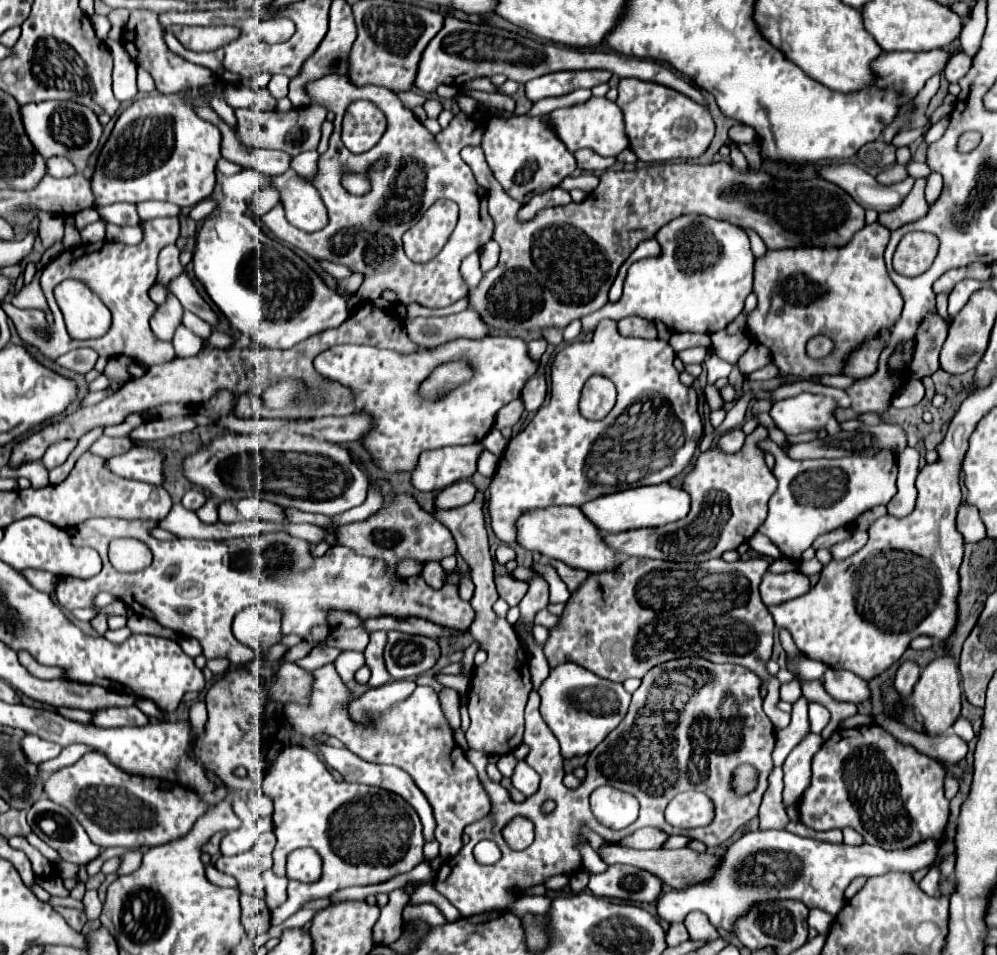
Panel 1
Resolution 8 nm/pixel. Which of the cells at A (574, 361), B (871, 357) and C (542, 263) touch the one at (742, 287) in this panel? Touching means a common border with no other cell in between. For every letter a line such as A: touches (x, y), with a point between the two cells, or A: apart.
A: touches (605, 318)
B: apart
C: touches (704, 215)

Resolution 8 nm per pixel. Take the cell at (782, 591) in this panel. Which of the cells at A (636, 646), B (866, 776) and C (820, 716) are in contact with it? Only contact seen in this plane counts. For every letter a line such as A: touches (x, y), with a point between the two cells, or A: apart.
A: touches (759, 589)
B: apart
C: apart

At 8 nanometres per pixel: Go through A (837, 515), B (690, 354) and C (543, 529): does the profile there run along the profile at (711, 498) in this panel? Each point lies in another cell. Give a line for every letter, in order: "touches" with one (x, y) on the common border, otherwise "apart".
A: touches (770, 498)
B: apart
C: touches (612, 546)

